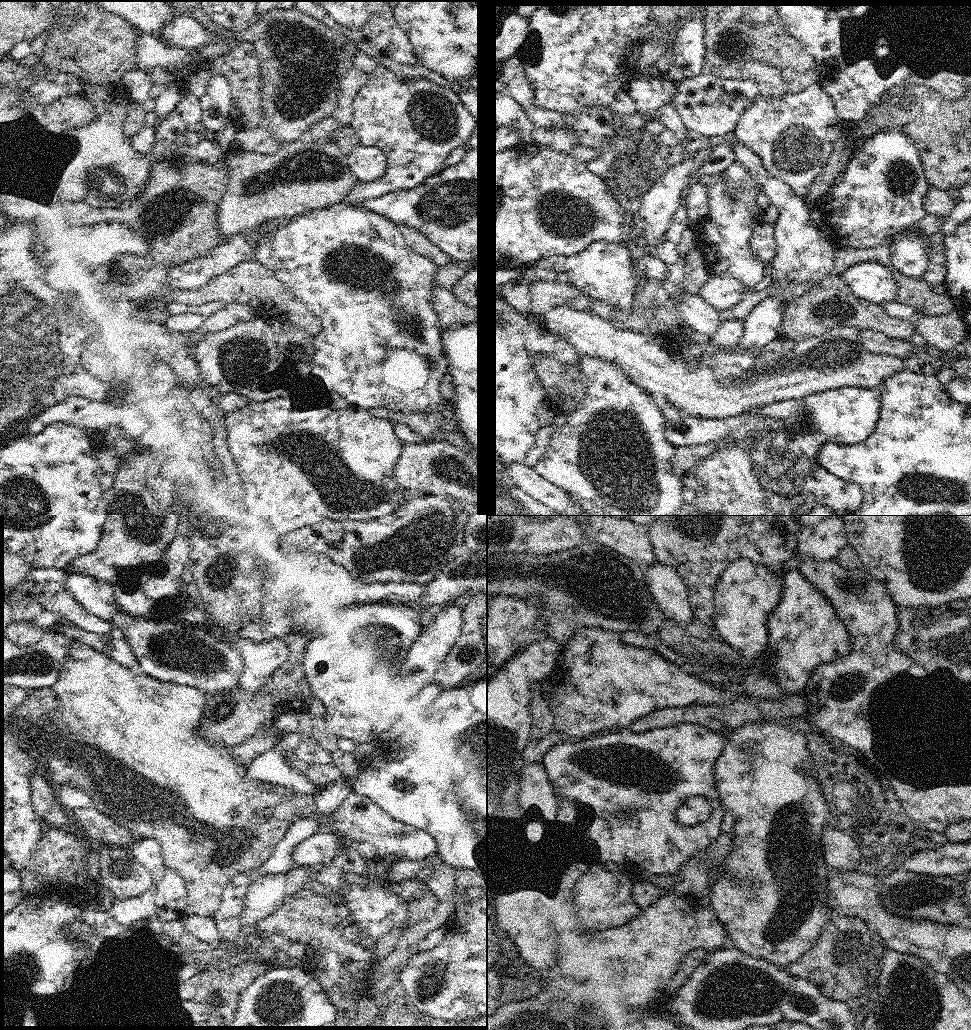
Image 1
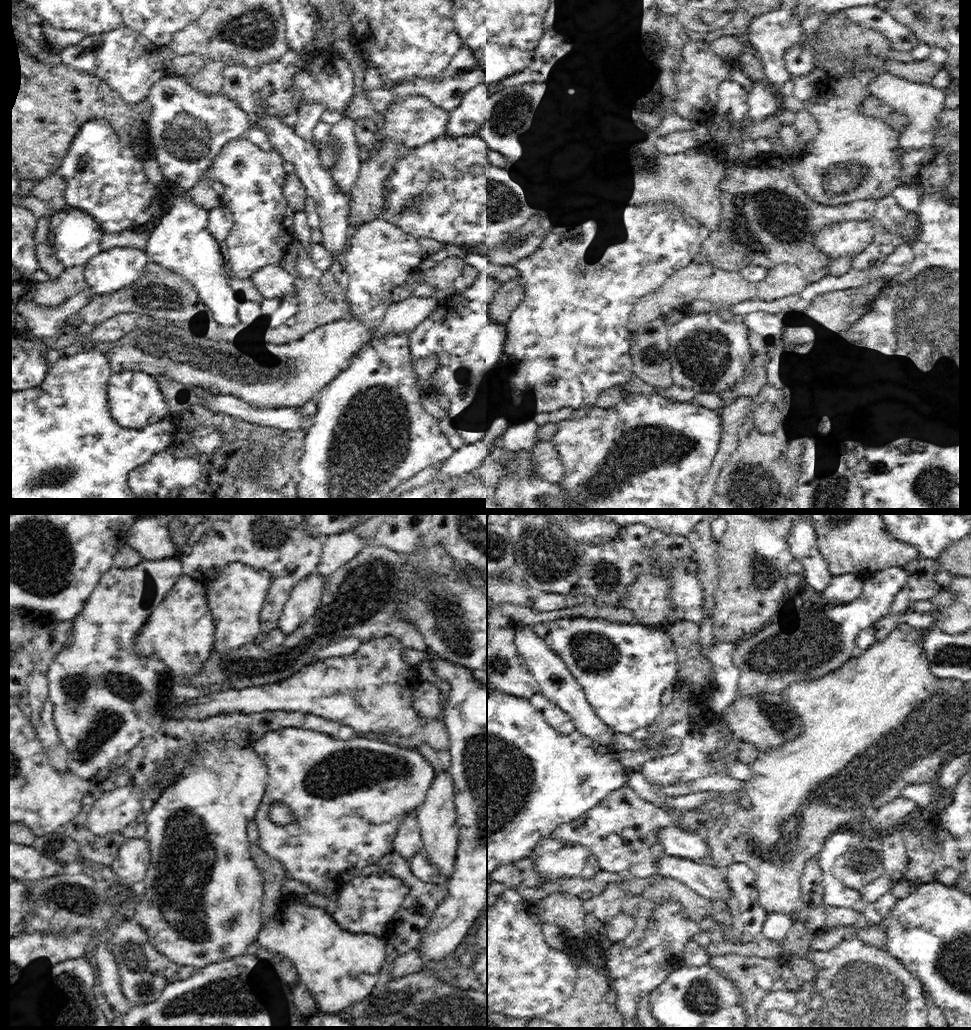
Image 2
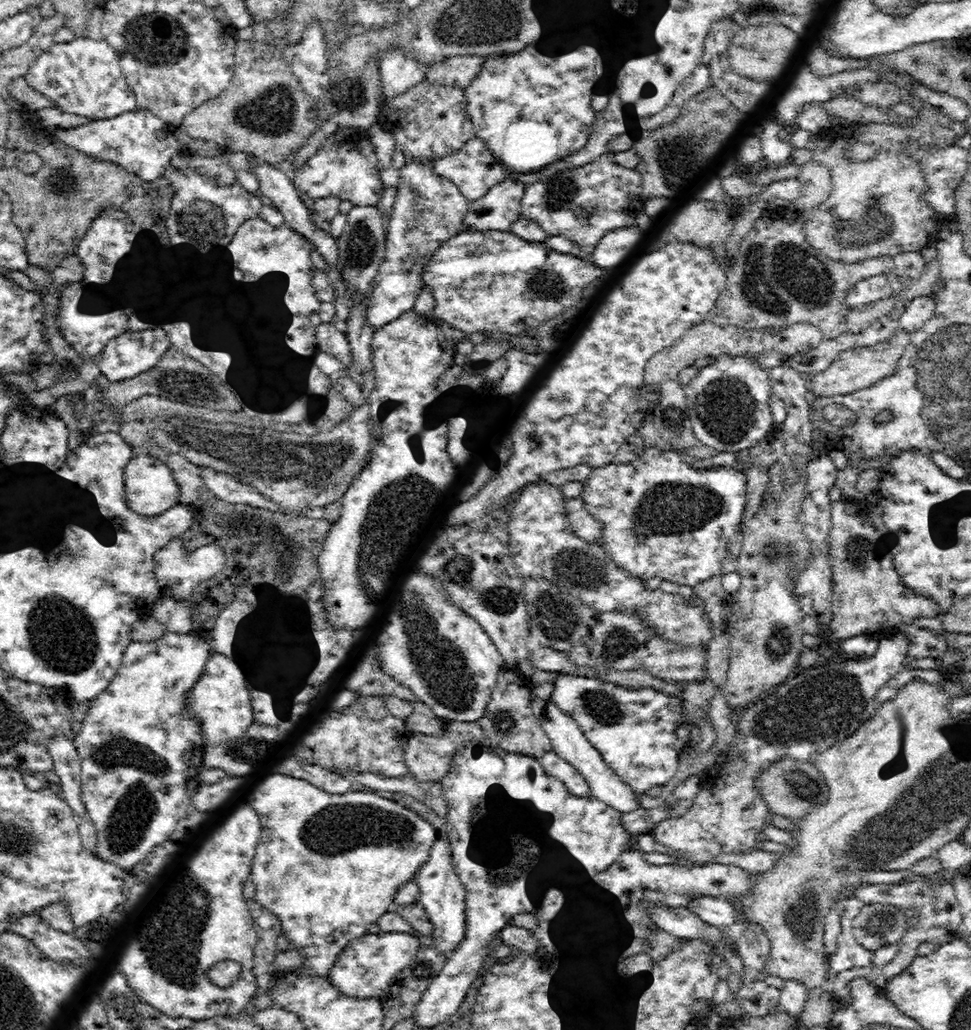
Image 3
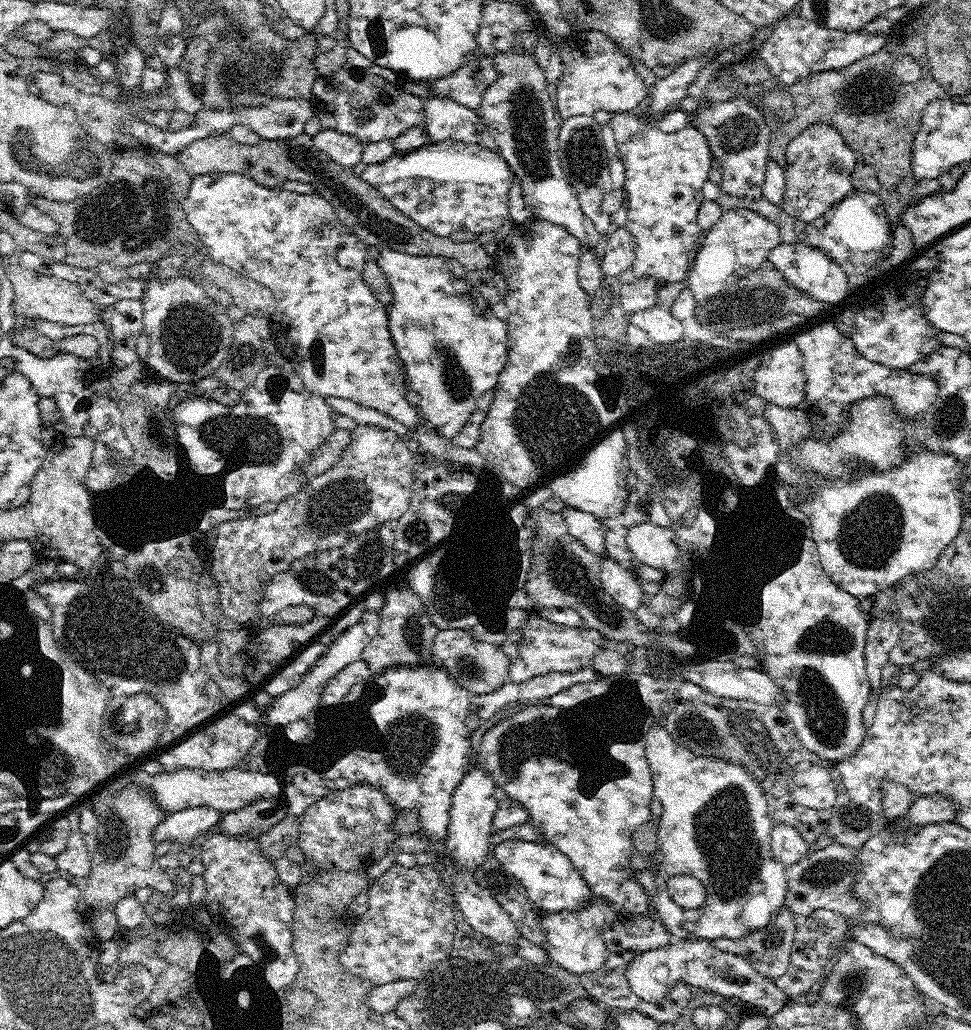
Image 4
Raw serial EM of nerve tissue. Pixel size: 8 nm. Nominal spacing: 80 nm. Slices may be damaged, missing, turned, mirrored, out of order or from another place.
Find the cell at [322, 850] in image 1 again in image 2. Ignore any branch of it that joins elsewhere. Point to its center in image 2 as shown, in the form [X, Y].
[676, 843]

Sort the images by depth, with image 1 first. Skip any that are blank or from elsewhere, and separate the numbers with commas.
1, 2, 3, 4

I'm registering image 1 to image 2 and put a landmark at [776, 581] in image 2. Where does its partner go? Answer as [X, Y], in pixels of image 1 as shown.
[205, 589]

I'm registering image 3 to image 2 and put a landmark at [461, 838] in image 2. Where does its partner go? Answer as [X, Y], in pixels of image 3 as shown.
[464, 897]

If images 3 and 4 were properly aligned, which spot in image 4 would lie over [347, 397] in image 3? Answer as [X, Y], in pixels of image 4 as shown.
[606, 305]

